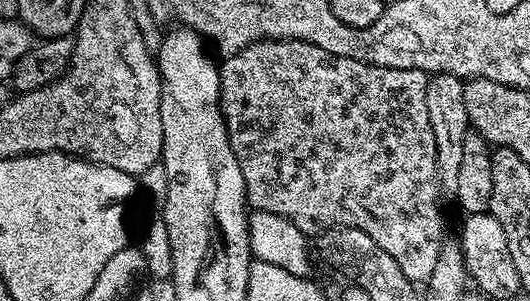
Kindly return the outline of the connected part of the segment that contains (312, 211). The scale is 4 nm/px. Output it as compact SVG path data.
M259 40L245 46L237 54L226 57L222 63L218 65L219 105L237 166L241 166L241 178L245 178L248 205L256 212L277 214L293 222L293 226L297 226L297 230L301 230L308 238L315 238L331 227L356 227L357 230L363 230L393 256L406 278L412 282L427 282L433 274L433 266L437 266L439 252L445 243L443 208L439 205L441 181L437 166L437 142L433 138L433 122L429 122L428 73L416 68L382 68L376 64L366 64L353 58L329 54L329 50L321 50L321 46L304 40Z

